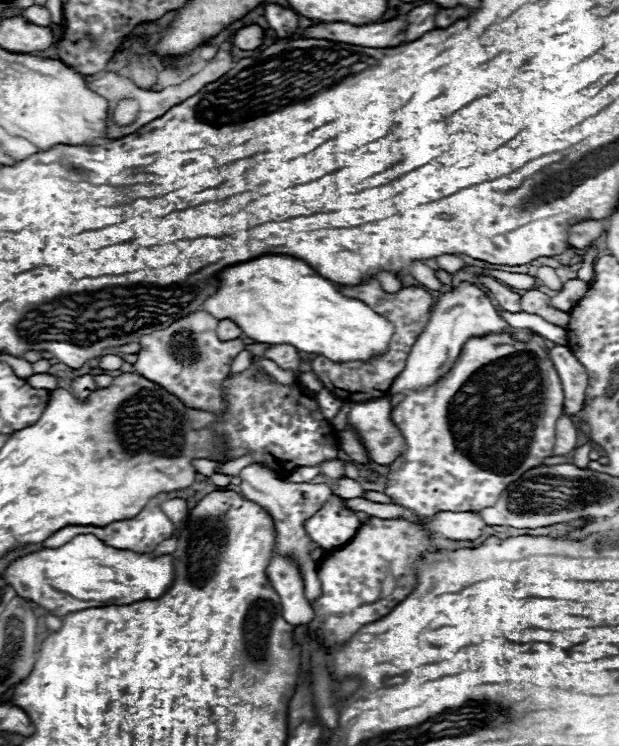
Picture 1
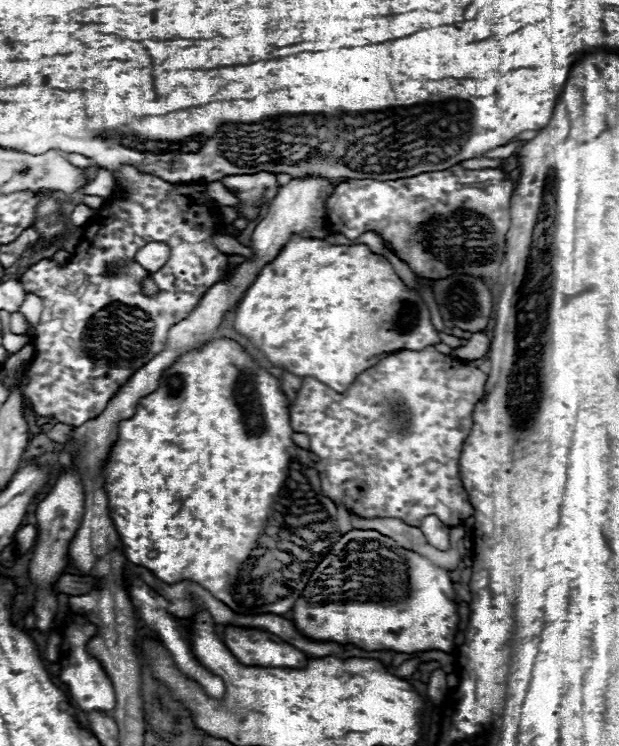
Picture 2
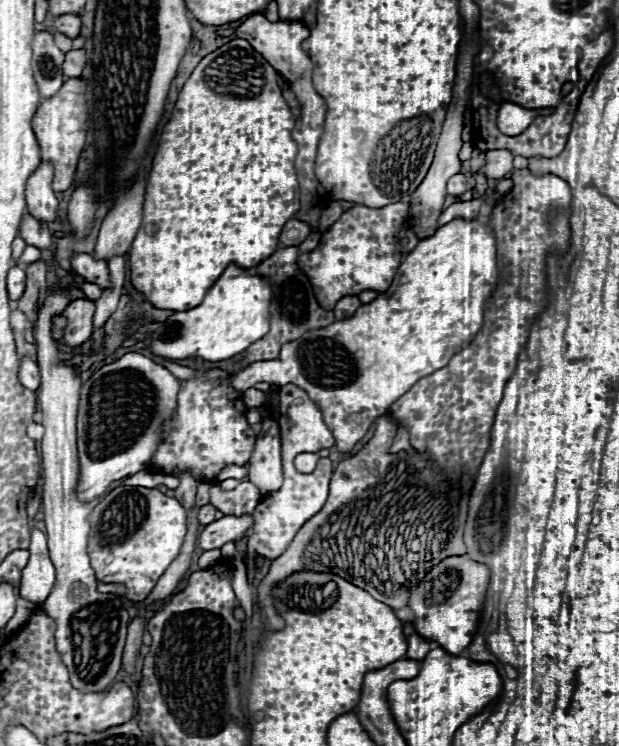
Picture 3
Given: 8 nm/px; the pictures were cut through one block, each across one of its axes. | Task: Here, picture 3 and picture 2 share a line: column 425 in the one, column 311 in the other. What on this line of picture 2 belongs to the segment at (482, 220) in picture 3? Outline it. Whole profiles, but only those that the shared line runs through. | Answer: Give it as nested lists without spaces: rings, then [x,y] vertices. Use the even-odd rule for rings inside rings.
[[[292,238],[292,242],[288,242],[288,246],[284,246],[284,250],[268,264],[264,266],[264,270],[260,272],[260,276],[256,278],[254,286],[246,292],[246,296],[240,300],[236,316],[234,316],[234,330],[244,336],[254,348],[258,348],[258,352],[272,364],[278,368],[288,370],[294,376],[312,376],[316,380],[320,380],[322,384],[326,384],[328,388],[332,388],[338,394],[344,394],[350,384],[356,380],[356,376],[360,372],[366,370],[368,360],[380,354],[388,354],[388,352],[396,352],[396,350],[424,350],[426,346],[434,346],[440,344],[440,336],[436,332],[436,328],[430,322],[430,312],[426,308],[426,304],[420,300],[420,296],[414,290],[408,290],[404,286],[404,282],[398,278],[398,274],[392,270],[390,262],[384,256],[374,254],[366,244],[356,244],[356,246],[330,246],[324,240],[314,240],[314,238]]]

